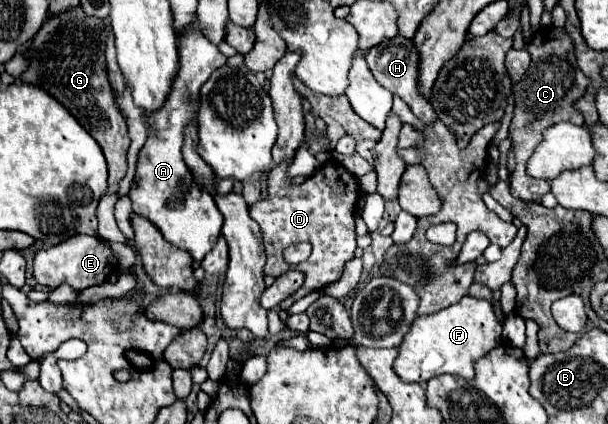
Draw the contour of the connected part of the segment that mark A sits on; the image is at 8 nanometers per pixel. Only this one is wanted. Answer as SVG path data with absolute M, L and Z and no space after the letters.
M195 19L189 27L179 33L179 73L173 83L171 97L167 97L167 105L163 105L163 113L159 113L159 141L145 141L135 173L135 187L131 187L129 197L133 201L133 211L153 221L163 237L179 249L191 253L195 261L203 261L205 253L215 245L221 235L223 215L219 213L213 199L201 199L203 189L195 183L191 171L183 161L183 141L185 127L197 119L199 111L199 89L209 79L213 71L227 63L227 57L219 51L215 43L211 43Z

